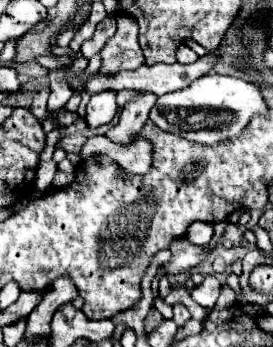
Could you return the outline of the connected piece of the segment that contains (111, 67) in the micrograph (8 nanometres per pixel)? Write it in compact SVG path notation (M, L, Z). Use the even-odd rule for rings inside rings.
M116 16L118 30L100 50L102 64L100 72L114 74L120 70L136 70L144 64L144 56L138 44L136 20L126 20L126 16Z

